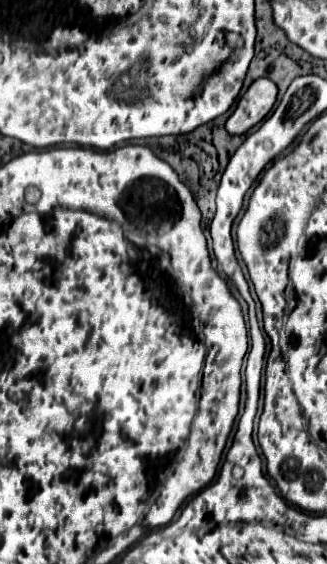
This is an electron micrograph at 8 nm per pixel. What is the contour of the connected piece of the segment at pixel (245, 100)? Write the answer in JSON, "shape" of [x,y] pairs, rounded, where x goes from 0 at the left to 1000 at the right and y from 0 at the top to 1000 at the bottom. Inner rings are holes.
{"shape":[[[786,138],[761,160],[737,170],[719,199],[694,213],[688,227],[706,238],[749,238],[786,223],[835,191],[847,177],[847,152],[823,138]]]}

